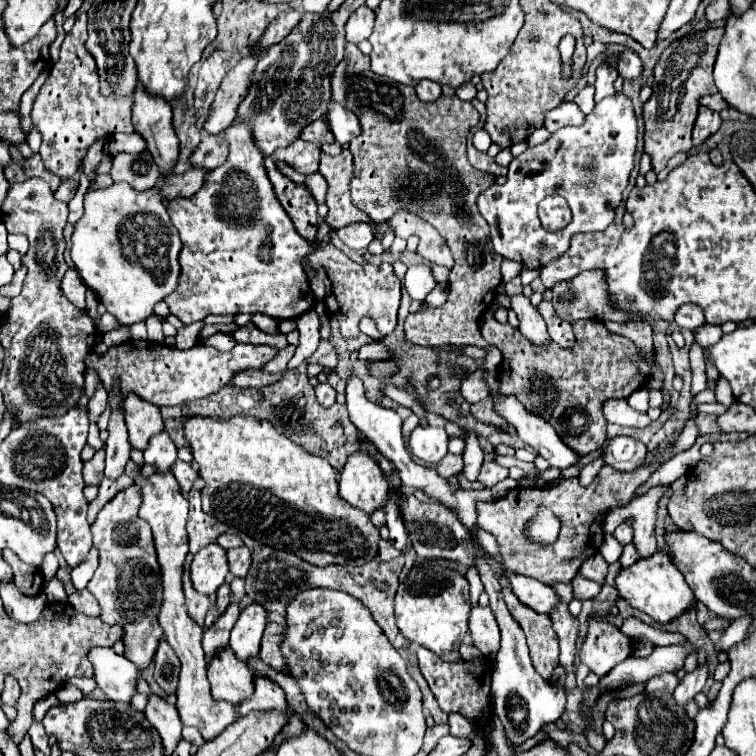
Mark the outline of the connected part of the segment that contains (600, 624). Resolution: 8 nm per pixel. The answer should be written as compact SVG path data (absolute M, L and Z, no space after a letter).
M590 619L588 637L582 645L580 661L596 675L606 675L614 665L632 655L634 643L606 619Z

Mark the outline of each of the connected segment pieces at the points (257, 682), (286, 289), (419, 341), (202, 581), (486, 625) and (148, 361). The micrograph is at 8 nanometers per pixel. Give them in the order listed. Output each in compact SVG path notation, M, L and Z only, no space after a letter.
M254 673L254 695L248 701L242 701L238 707L240 715L246 715L254 709L270 709L272 703L276 701L276 709L284 709L286 705L286 697L284 691L270 679L270 677L260 677L258 673Z
M234 123L222 131L230 143L230 155L224 165L212 169L204 177L204 185L190 199L174 199L168 205L172 225L182 239L180 253L180 279L174 293L164 297L172 315L182 323L196 323L208 315L238 315L238 313L264 313L276 319L296 319L310 311L316 303L302 269L302 257L312 251L312 245L298 235L290 217L282 209L272 191L262 165L262 153L252 141L246 123Z
M350 43L346 45L344 61L332 75L332 99L350 107L362 123L362 135L350 141L350 153L354 155L352 203L378 223L388 221L400 209L408 209L430 221L452 251L454 267L448 279L446 303L408 315L404 339L422 347L482 347L486 351L484 363L472 377L462 381L464 399L478 403L490 395L488 385L484 385L484 373L496 371L502 361L500 351L480 335L480 319L492 305L494 291L502 281L502 257L492 249L488 223L476 205L478 195L494 183L494 177L474 169L466 157L466 137L480 115L470 101L462 101L456 95L442 95L434 103L420 101L414 87L372 73L370 59Z
M216 543L200 549L190 565L192 587L204 595L216 593L216 589L224 583L226 573L228 573L226 551Z
M476 605L470 613L470 635L472 635L472 645L480 649L480 653L486 659L494 659L500 647L500 629L496 625L494 613L490 607L480 607Z
M126 341L122 345L110 347L106 355L98 357L96 353L88 353L86 365L96 369L104 381L104 387L110 391L114 377L120 377L122 393L136 393L144 401L150 401L158 407L162 405L182 405L186 401L196 401L218 393L228 387L232 377L248 367L260 369L264 367L278 351L264 345L248 345L236 343L234 349L220 353L208 345L194 345L188 351L180 351L176 347L158 345L152 341Z

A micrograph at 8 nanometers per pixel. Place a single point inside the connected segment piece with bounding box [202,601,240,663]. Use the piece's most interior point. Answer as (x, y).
(215, 637)

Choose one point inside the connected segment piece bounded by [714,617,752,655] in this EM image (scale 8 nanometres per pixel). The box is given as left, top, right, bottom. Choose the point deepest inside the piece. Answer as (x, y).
(739, 627)

